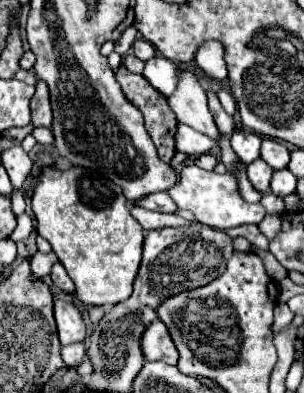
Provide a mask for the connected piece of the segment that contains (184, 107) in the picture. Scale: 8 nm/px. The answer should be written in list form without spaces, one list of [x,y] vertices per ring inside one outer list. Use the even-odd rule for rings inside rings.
[[[192,71],[178,73],[178,85],[174,93],[168,97],[168,103],[178,117],[178,123],[190,125],[192,129],[198,129],[218,139],[218,127],[208,111],[206,93]]]

